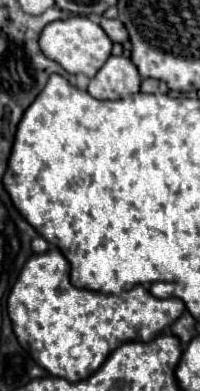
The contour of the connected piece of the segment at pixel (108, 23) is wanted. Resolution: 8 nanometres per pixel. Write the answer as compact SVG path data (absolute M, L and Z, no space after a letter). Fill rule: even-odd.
M102 17L100 27L106 31L106 35L108 35L114 43L124 43L124 41L128 39L126 27L124 27L118 19L106 19L106 17Z

